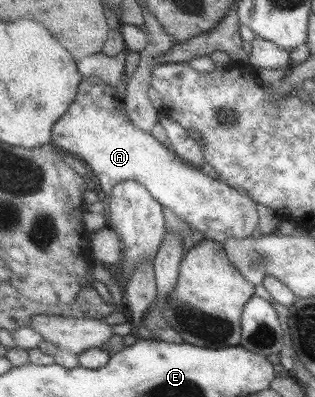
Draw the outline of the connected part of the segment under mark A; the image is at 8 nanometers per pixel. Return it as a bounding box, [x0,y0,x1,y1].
[50,80,258,242]

